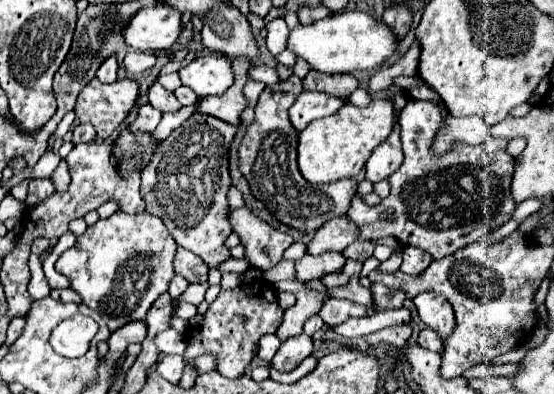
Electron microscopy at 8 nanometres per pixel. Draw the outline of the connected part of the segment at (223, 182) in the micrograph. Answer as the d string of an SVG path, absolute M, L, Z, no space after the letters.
M194 113L156 147L152 159L142 169L140 191L146 201L146 211L160 217L174 241L202 257L210 269L216 269L222 261L230 259L224 241L232 233L226 193L232 185L228 173L228 147L234 135L234 125Z

